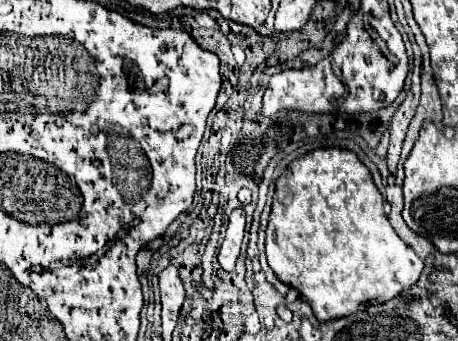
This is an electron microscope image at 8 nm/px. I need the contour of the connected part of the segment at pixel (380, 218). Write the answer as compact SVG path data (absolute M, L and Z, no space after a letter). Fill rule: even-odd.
M319 148L319 150L307 152L305 156L293 160L289 164L287 172L277 178L277 190L275 190L275 196L273 196L273 210L271 210L271 216L269 216L267 242L265 242L265 246L267 246L267 262L273 268L273 272L277 274L277 278L283 284L289 284L289 286L297 288L309 300L315 316L319 320L323 320L323 322L333 320L333 318L341 318L341 316L355 314L359 304L365 304L365 302L387 302L393 296L399 296L403 290L411 288L419 280L421 270L423 270L421 258L393 232L393 226L389 224L389 218L383 212L383 196L375 188L367 166L357 158L357 154L353 154L349 150L341 150L341 148Z

